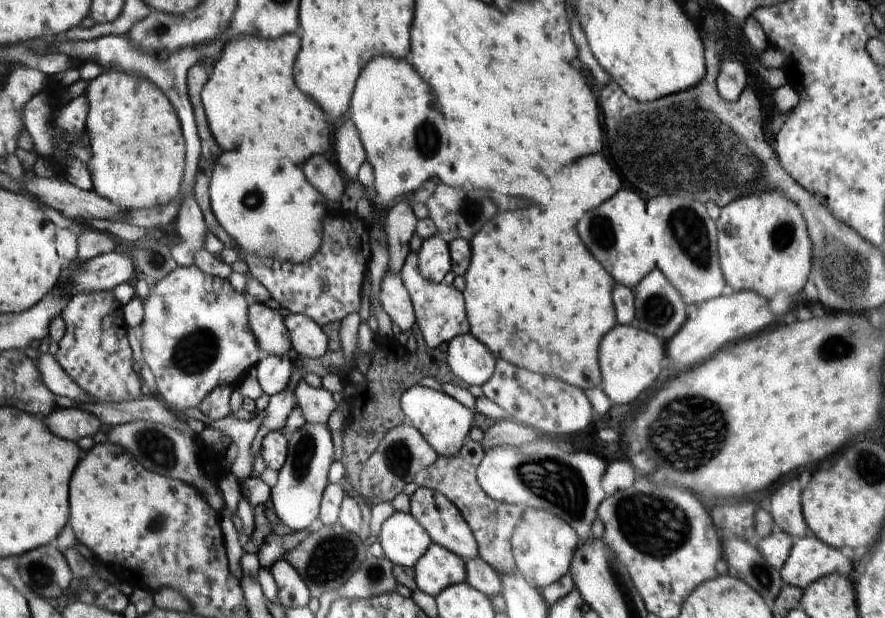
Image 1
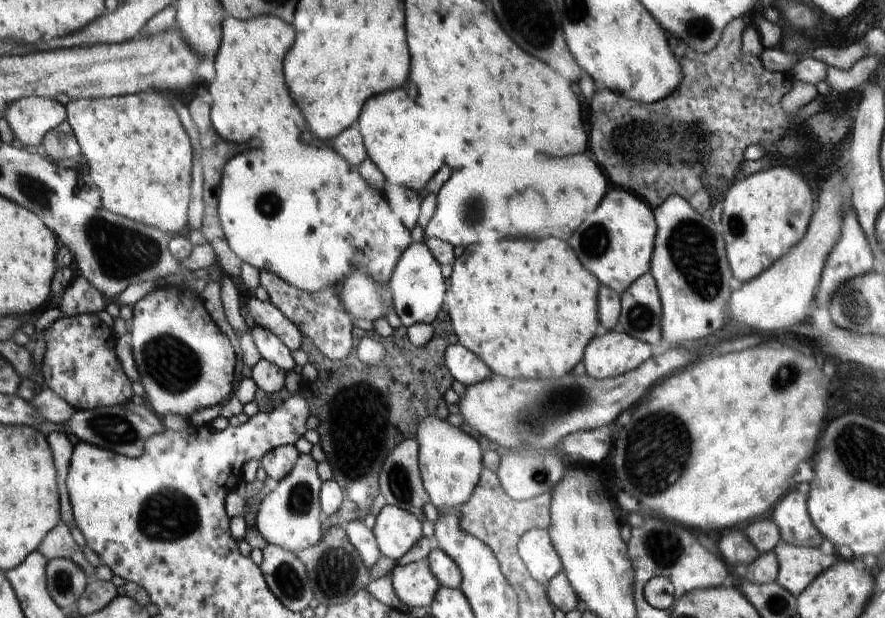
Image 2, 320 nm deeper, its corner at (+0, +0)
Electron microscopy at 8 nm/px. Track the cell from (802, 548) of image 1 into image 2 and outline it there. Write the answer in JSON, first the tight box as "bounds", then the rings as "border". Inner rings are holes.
{"bounds":[776,543,838,594],"border":[[[784,543],[776,550],[777,583],[793,593],[801,594],[821,572],[837,563],[838,555],[824,555],[816,547],[801,547]]]}

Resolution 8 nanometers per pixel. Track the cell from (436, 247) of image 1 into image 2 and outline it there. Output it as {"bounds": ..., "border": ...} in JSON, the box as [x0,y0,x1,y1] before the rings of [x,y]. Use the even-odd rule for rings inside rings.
{"bounds":[388,241,448,327],"border":[[[414,241],[412,246],[403,250],[388,284],[394,296],[393,310],[400,317],[401,324],[410,327],[416,323],[432,324],[437,319],[438,310],[444,302],[447,285],[448,282],[444,282],[440,274],[440,264],[426,243]]]}

